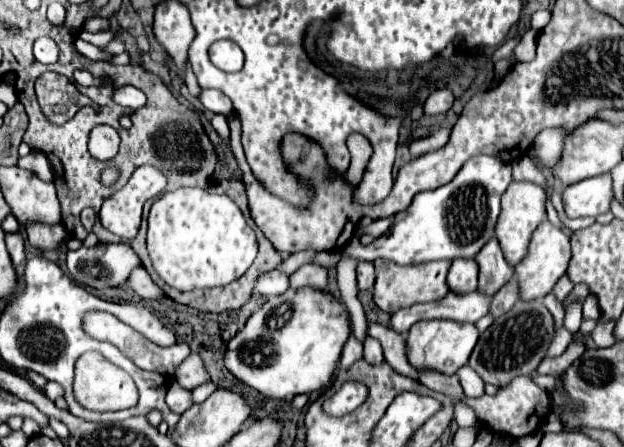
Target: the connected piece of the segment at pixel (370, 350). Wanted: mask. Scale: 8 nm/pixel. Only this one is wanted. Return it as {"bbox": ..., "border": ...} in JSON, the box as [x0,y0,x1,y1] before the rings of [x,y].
{"bbox":[363,336,384,365],"border":[[[367,336],[364,343],[363,358],[372,365],[379,365],[384,361],[383,350],[380,342]]]}

